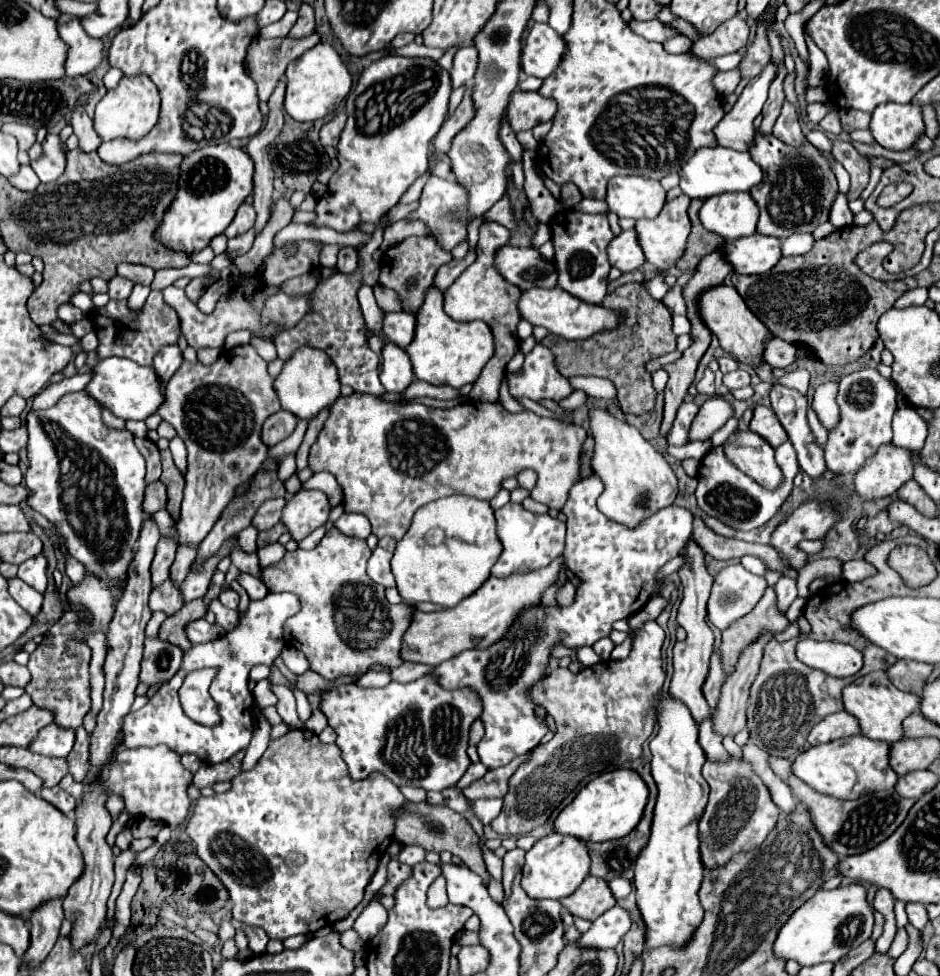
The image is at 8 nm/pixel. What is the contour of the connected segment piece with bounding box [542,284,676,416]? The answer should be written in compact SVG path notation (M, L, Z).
M624 284L616 288L604 298L602 306L620 310L620 316L626 316L612 332L602 332L600 336L592 336L592 340L562 340L560 336L548 334L542 344L554 354L556 368L562 376L608 378L616 386L618 402L624 414L646 414L650 408L654 408L656 400L656 390L652 388L646 362L676 350L672 316L668 308L660 300L654 300L650 294L646 294L640 284Z

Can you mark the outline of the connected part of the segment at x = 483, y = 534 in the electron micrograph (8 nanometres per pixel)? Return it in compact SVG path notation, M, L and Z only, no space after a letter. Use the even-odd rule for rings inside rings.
M450 496L426 504L416 512L410 530L398 542L396 552L392 556L392 574L396 576L396 586L404 602L434 602L446 608L454 608L490 578L490 570L496 564L500 552L502 544L496 536L496 520L490 504L470 496Z

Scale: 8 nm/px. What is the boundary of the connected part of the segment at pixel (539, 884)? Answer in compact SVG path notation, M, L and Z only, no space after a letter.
M552 832L546 838L540 838L532 850L526 854L526 866L522 876L522 886L530 898L554 898L560 900L572 894L590 872L590 856L584 842L574 836L564 836Z

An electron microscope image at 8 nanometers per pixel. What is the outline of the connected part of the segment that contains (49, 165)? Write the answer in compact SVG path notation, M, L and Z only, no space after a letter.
M48 134L44 138L42 156L38 160L34 160L30 166L36 172L36 176L40 178L40 182L52 182L64 172L64 166L66 166L64 150L62 150L60 138L56 134Z

